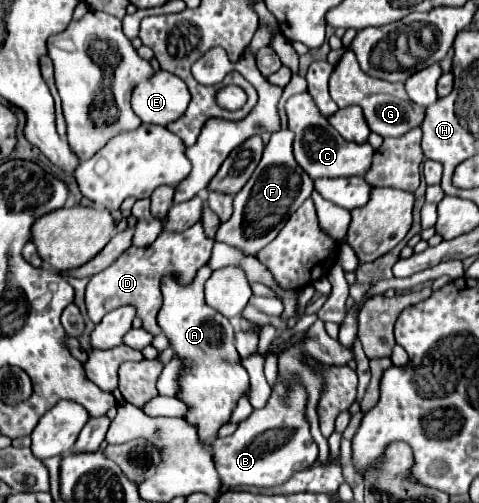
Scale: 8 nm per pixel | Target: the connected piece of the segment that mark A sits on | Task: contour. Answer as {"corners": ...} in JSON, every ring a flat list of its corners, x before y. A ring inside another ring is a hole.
{"corners":[[202,266,188,286,180,286,172,278,164,278,164,304,158,312,158,326,172,342,176,354,186,362,178,392,178,398,188,404,188,414,184,418,198,426,200,440,206,444,214,440,218,428,228,422,236,402,250,392,248,374,240,366,240,356,234,348,234,328,230,320,204,302,204,282,210,278,210,274,212,270]]}

